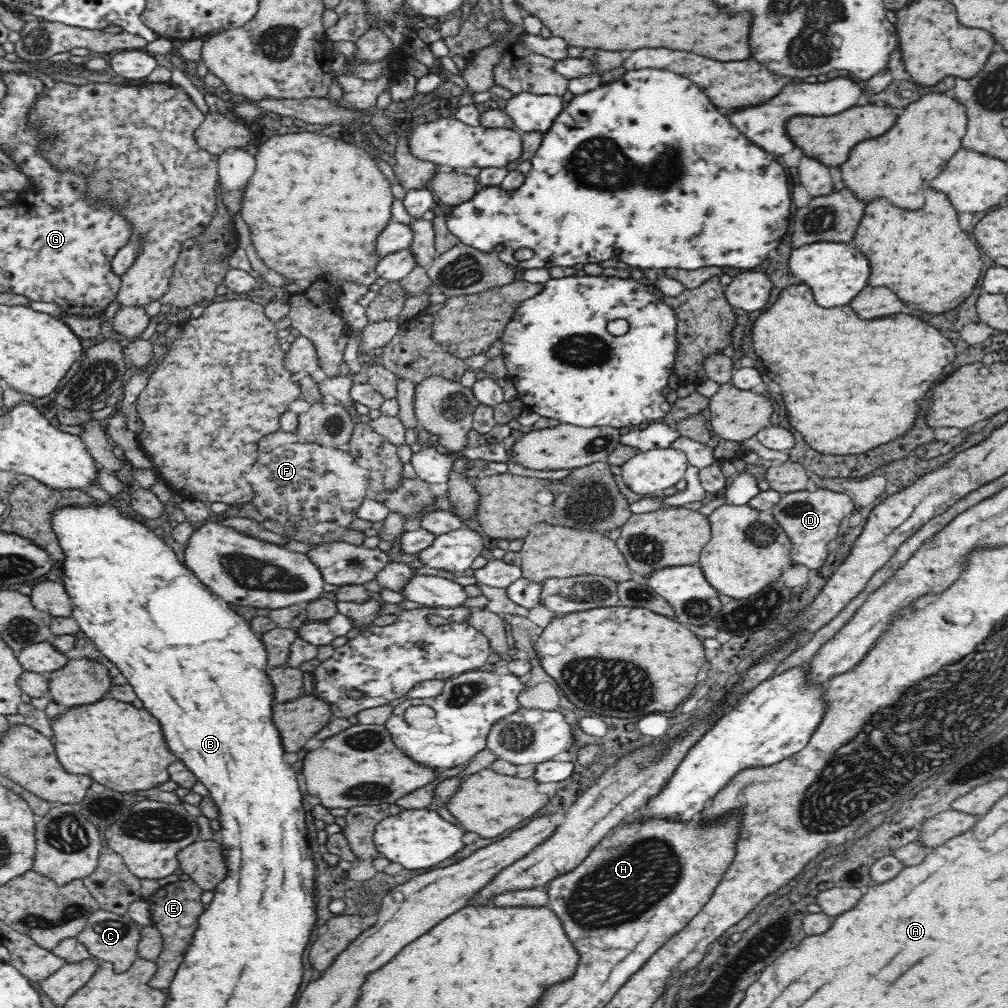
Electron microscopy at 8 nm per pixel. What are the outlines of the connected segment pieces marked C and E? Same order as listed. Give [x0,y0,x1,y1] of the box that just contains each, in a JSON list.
[[75,909,141,974],[148,879,206,988]]

